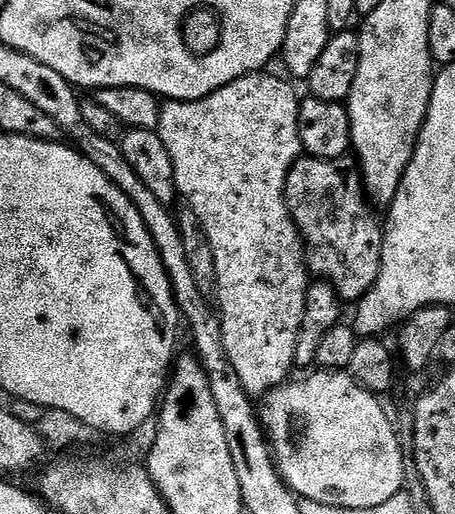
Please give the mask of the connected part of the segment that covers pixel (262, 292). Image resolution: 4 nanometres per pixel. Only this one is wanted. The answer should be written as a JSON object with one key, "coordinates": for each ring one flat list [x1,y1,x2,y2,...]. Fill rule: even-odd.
{"coordinates":[[262,70,243,75,235,82,198,100,165,100,161,105,161,117,156,129,159,138,163,138,163,146,167,146,167,154,171,154,171,166,175,166,178,197,182,201,185,199,184,203,192,208,211,242,211,254,215,254,215,274,217,275,215,304,219,309,223,342,225,343,225,356,231,358,231,366,235,366,235,374,239,374,239,382,243,382,243,386,249,392,249,395,254,398,264,397,265,393,271,392,274,388,286,383,291,376,289,371,294,371,293,359,295,358,295,346,299,338,299,330,303,322,305,291,309,289,311,283,309,270,305,266,305,245,301,242,301,235,285,201,287,174,294,162,302,159,303,156,301,139,299,138,299,106,301,100,289,83,267,73,268,71]]}

